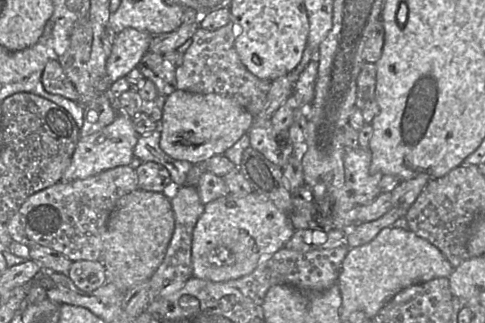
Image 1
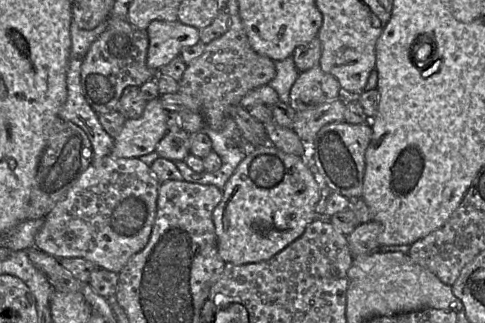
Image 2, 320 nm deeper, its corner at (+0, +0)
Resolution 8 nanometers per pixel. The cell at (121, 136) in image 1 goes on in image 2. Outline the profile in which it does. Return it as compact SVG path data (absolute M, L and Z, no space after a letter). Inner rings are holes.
M159 98L148 101L139 118L126 119L121 132L114 139L110 155L116 158L139 158L154 152L168 132L167 114Z

